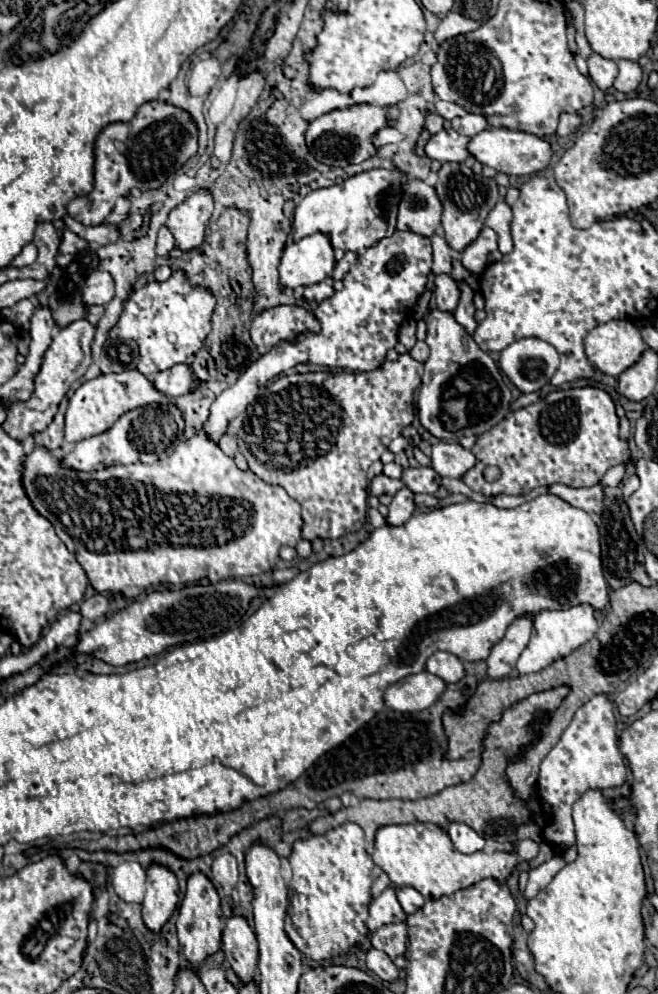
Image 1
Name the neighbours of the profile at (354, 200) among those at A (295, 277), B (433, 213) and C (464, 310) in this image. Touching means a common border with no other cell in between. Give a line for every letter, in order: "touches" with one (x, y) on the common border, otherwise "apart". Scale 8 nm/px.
A: touches (320, 233)
B: touches (398, 202)
C: apart

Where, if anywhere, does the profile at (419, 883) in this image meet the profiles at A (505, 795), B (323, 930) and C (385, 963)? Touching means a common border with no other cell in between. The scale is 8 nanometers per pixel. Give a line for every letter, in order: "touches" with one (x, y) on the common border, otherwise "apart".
A: touches (404, 823)
B: touches (376, 864)
C: apart

